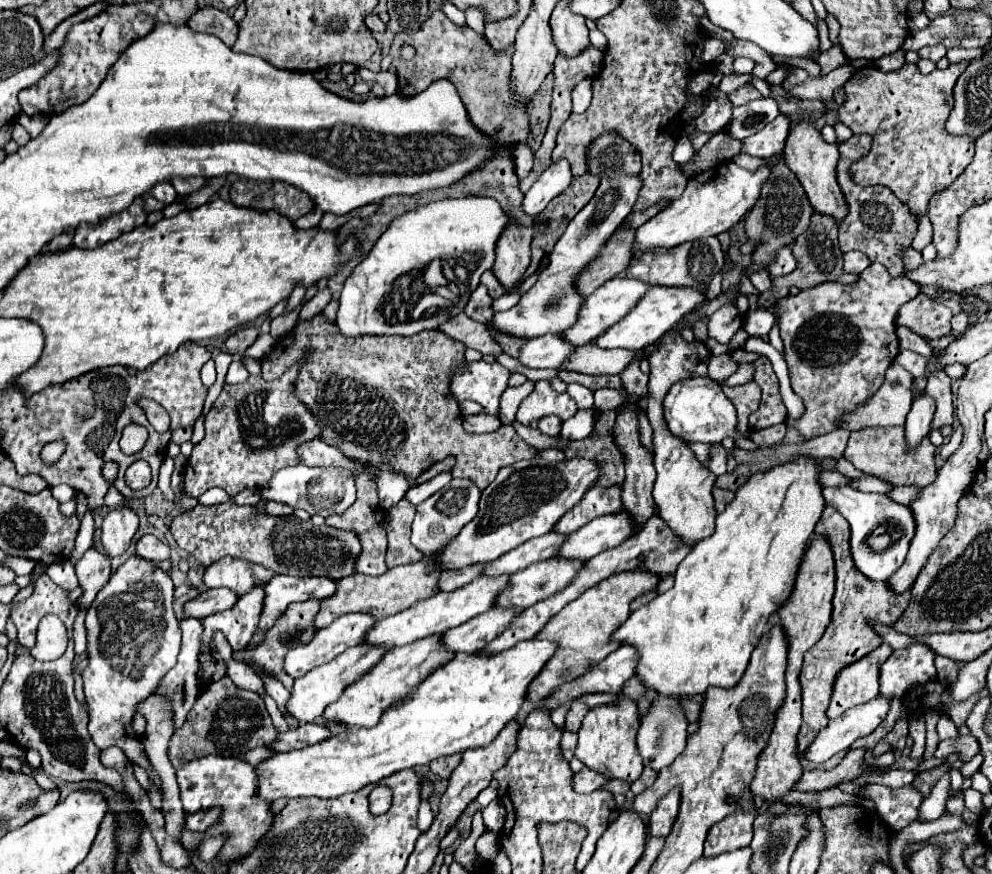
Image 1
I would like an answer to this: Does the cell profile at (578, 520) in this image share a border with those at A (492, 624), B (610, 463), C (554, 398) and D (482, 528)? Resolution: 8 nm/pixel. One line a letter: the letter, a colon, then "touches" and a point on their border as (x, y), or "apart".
A: apart
B: touches (607, 486)
C: apart
D: touches (570, 508)

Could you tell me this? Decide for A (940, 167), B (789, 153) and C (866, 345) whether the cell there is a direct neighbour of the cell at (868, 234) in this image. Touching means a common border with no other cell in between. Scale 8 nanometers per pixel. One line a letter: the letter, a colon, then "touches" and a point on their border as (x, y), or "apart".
A: touches (877, 184)
B: touches (838, 184)
C: touches (886, 269)

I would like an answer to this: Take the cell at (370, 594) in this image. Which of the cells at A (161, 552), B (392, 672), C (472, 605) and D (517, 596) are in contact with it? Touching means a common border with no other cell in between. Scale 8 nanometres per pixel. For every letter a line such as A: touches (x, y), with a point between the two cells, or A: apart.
A: apart
B: apart
C: touches (406, 608)
D: apart

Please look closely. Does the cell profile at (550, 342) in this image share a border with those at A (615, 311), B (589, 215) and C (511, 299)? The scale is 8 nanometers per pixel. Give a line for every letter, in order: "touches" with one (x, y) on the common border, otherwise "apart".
A: touches (567, 341)
B: touches (543, 334)
C: apart

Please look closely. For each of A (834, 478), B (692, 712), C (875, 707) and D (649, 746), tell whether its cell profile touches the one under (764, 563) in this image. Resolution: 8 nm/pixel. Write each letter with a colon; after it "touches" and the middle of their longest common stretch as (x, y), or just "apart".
A: touches (818, 479)
B: touches (691, 697)
C: apart
D: touches (668, 695)

